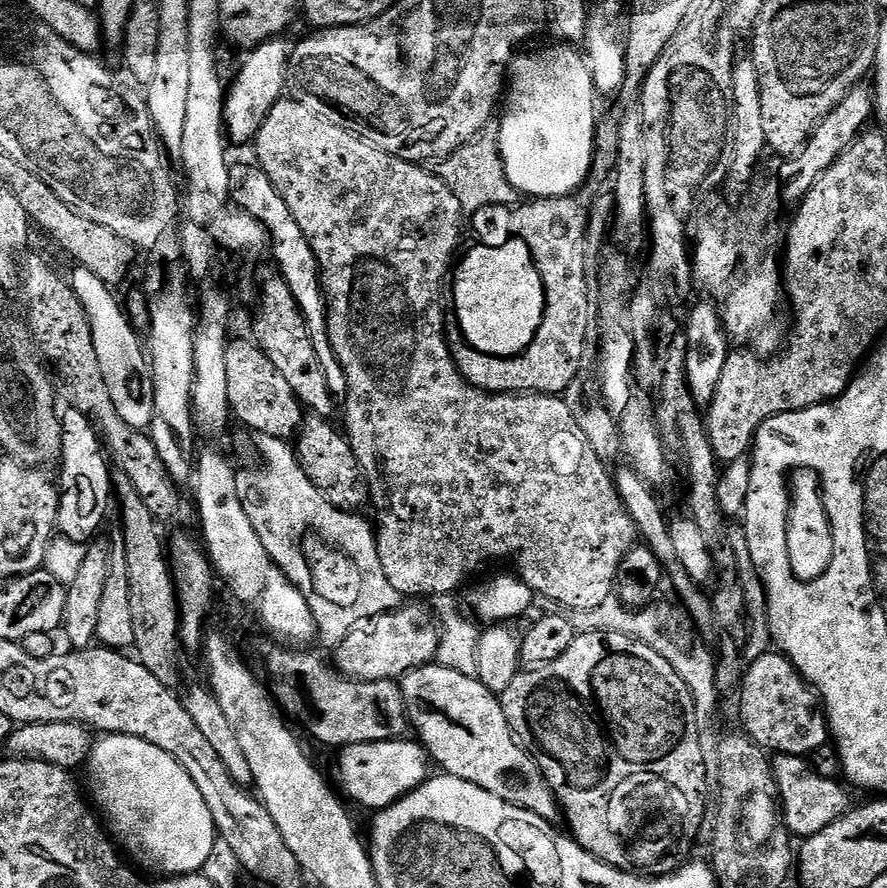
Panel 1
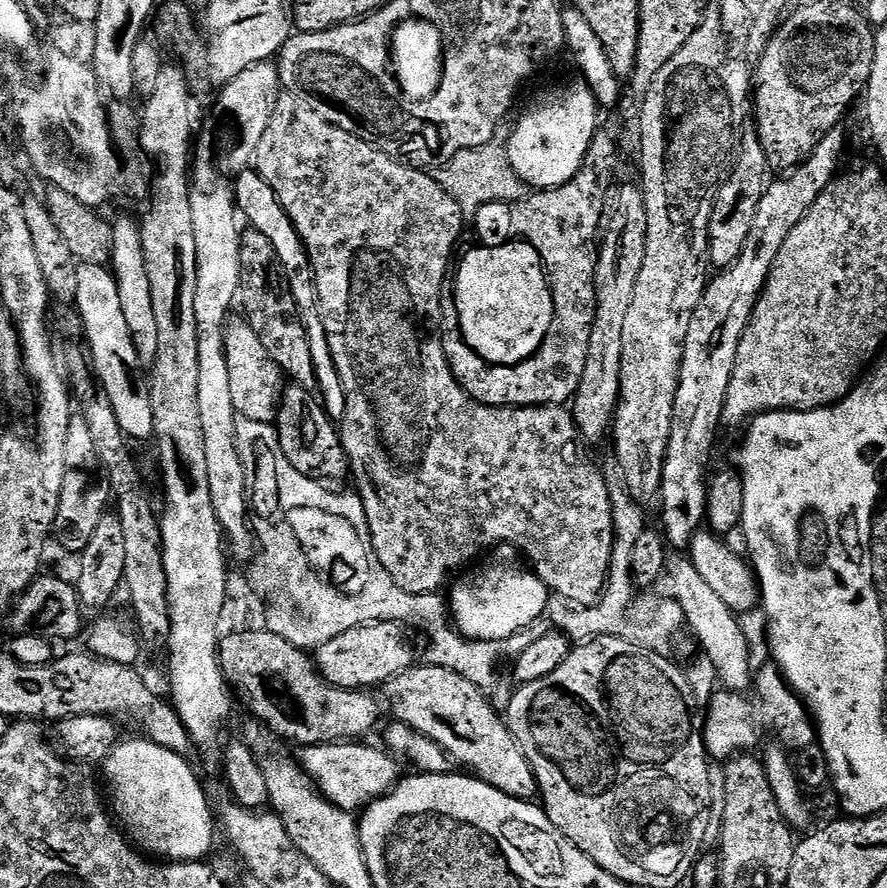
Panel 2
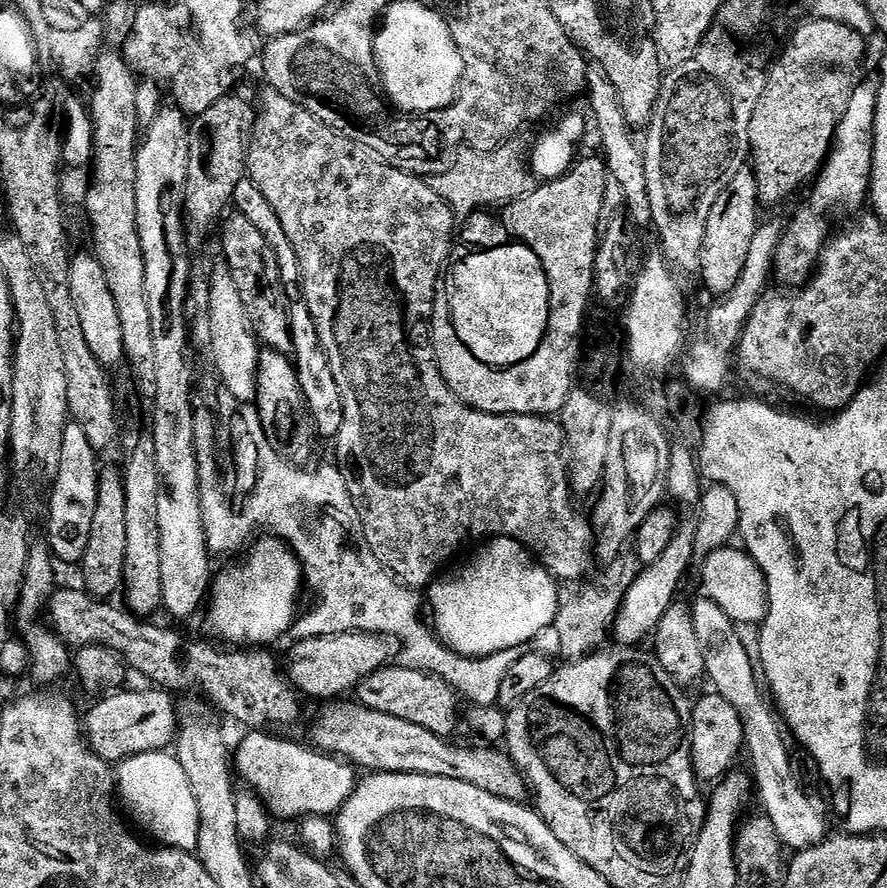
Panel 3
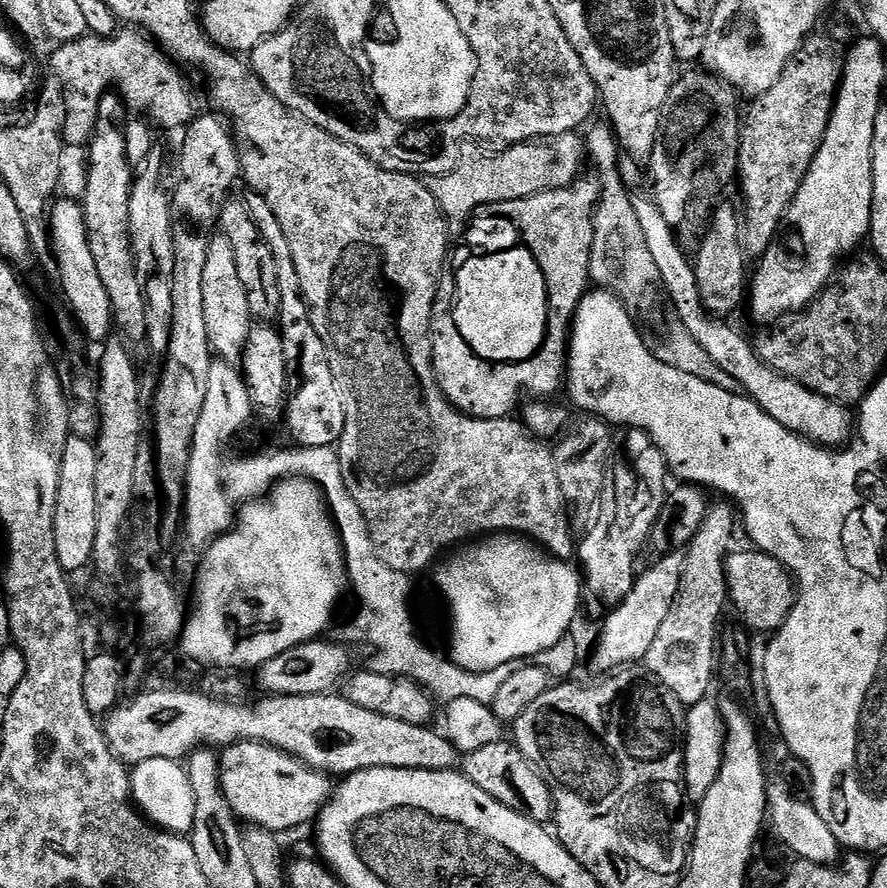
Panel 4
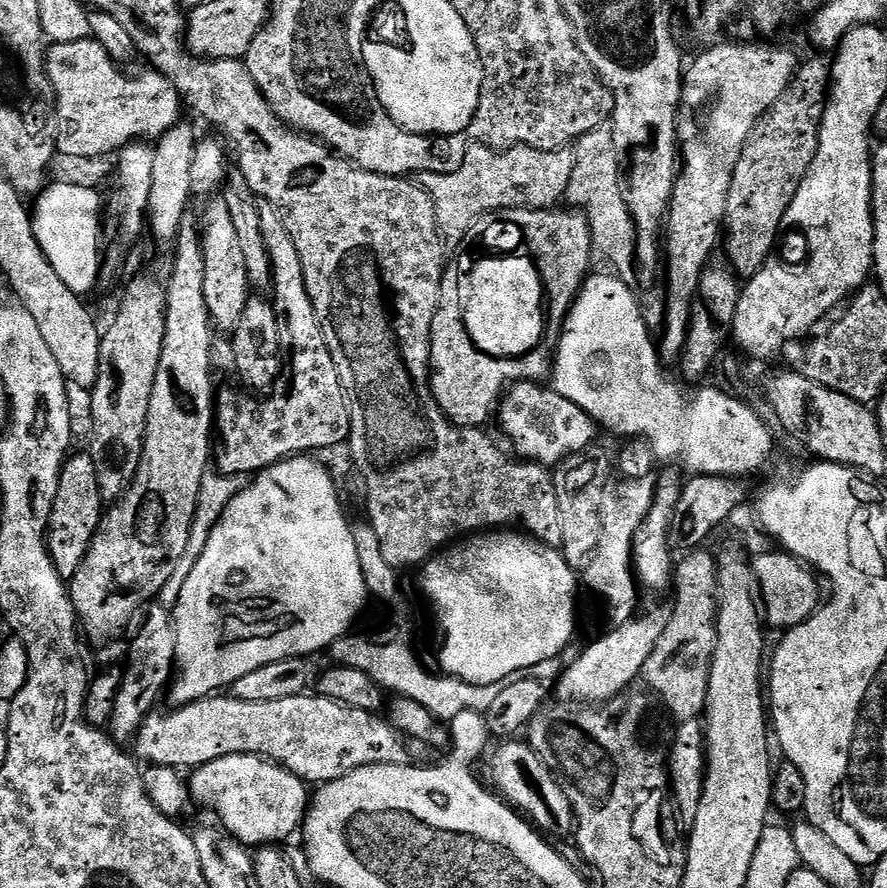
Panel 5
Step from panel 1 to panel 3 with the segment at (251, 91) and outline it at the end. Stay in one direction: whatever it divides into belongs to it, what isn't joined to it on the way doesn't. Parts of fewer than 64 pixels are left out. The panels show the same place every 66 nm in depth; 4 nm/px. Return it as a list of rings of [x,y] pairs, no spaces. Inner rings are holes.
[[[229,94],[227,96],[223,96],[223,98],[218,102],[214,102],[214,106],[210,106],[210,110],[206,110],[201,114],[201,116],[195,117],[195,119],[193,119],[190,124],[190,131],[188,133],[188,181],[186,182],[186,190],[184,191],[184,233],[188,236],[189,245],[192,246],[196,246],[196,244],[202,243],[203,240],[207,238],[208,231],[210,231],[211,228],[216,224],[216,219],[218,219],[218,224],[218,221],[221,219],[221,217],[225,215],[224,207],[229,207],[234,190],[238,186],[238,182],[242,182],[244,179],[246,179],[248,145],[250,143],[249,137],[246,134],[253,131],[256,122],[256,112],[254,111],[253,105],[251,108],[251,106],[248,105],[242,97],[236,95],[237,94]]]

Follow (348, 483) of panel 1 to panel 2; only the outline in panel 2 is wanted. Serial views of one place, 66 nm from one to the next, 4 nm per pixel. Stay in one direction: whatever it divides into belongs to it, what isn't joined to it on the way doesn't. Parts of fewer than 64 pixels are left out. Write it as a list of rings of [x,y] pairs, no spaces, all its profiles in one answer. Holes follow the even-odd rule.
[[[295,386],[283,389],[274,427],[280,439],[282,454],[298,473],[321,482],[340,480],[349,475],[348,459],[340,445],[337,425],[324,411],[323,403],[309,389]]]

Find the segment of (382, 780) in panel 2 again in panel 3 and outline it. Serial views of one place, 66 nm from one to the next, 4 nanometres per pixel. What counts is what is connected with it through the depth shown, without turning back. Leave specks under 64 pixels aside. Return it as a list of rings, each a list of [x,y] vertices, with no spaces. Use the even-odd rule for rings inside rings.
[[[252,730],[247,735],[234,748],[234,772],[237,777],[244,776],[248,783],[245,785],[255,791],[273,817],[331,817],[351,798],[358,785],[357,769],[347,759],[329,756],[311,746],[303,748],[288,740],[292,738],[281,738],[268,730]]]

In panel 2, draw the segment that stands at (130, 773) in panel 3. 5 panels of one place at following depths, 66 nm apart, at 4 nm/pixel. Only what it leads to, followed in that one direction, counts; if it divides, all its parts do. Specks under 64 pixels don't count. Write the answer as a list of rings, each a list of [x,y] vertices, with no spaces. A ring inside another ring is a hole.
[[[147,738],[139,739],[128,740],[125,744],[124,741],[117,743],[102,764],[104,780],[108,783],[106,796],[119,827],[123,829],[127,839],[137,849],[143,850],[145,853],[153,852],[153,854],[148,853],[153,857],[163,858],[168,862],[203,861],[207,857],[204,855],[212,848],[214,812],[213,809],[212,812],[208,809],[208,796],[204,793],[204,788],[200,785],[195,770],[187,764],[189,761],[177,752],[166,750]]]

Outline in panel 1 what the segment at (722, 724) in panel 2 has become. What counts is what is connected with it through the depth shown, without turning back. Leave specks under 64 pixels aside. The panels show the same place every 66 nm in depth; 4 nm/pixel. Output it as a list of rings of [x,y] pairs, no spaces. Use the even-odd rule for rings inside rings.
[[[771,650],[772,652],[764,652],[756,661],[749,663],[746,668],[747,679],[743,681],[742,693],[744,692],[744,697],[740,700],[740,720],[742,723],[743,731],[747,732],[748,736],[754,741],[754,743],[759,747],[764,749],[765,752],[769,754],[779,754],[782,756],[802,756],[805,758],[811,757],[813,752],[817,752],[823,744],[829,743],[830,733],[828,730],[828,716],[824,713],[824,706],[820,699],[820,695],[816,692],[816,689],[804,679],[804,675],[797,668],[788,661],[788,657],[784,655],[783,652],[779,650]]]

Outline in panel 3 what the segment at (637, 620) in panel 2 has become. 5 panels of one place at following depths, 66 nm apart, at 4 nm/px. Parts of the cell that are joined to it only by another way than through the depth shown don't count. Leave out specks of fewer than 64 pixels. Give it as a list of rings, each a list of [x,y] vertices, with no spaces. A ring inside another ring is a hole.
[[[630,546],[624,548],[618,556],[611,557],[607,564],[609,564],[609,576],[616,578],[616,582],[610,586],[612,593],[608,592],[602,596],[600,589],[593,588],[588,583],[580,585],[576,582],[567,583],[560,591],[558,614],[555,616],[552,630],[553,633],[556,632],[562,660],[567,663],[580,661],[582,658],[591,655],[592,652],[597,651],[605,643],[603,640],[607,632],[609,635],[626,590],[629,589],[634,578],[642,570],[640,559],[635,549]]]

